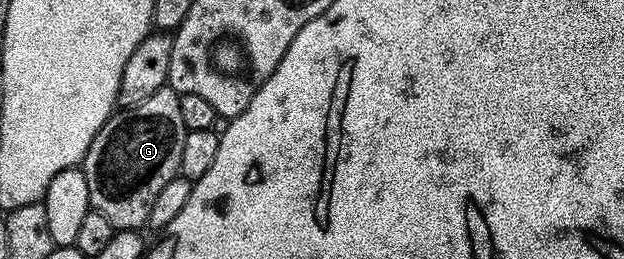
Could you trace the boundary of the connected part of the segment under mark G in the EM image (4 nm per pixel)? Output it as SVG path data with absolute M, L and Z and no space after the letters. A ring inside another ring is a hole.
M171 87L154 91L150 99L142 99L133 109L113 112L94 135L82 162L92 208L106 215L118 231L143 230L154 199L180 172L182 143L188 130L182 123L180 94Z

